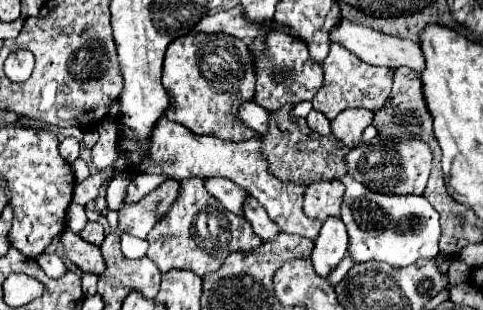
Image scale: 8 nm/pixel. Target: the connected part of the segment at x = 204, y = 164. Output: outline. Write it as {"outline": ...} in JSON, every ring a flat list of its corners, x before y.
{"outline":[[161,117,153,127,151,139,147,139,147,157,141,161,141,165,137,165,135,175,141,175,141,173,165,175,179,183,191,177,227,177,239,187,245,187,245,191,249,191,249,195,255,197,265,207,267,215,279,225,283,233,315,239,319,235,321,221,305,219,305,213,301,209,305,185,281,181,269,175,267,163,261,159,259,145,261,141,257,137,243,143,233,143,217,137,195,135,181,123,173,123,167,117]]}

